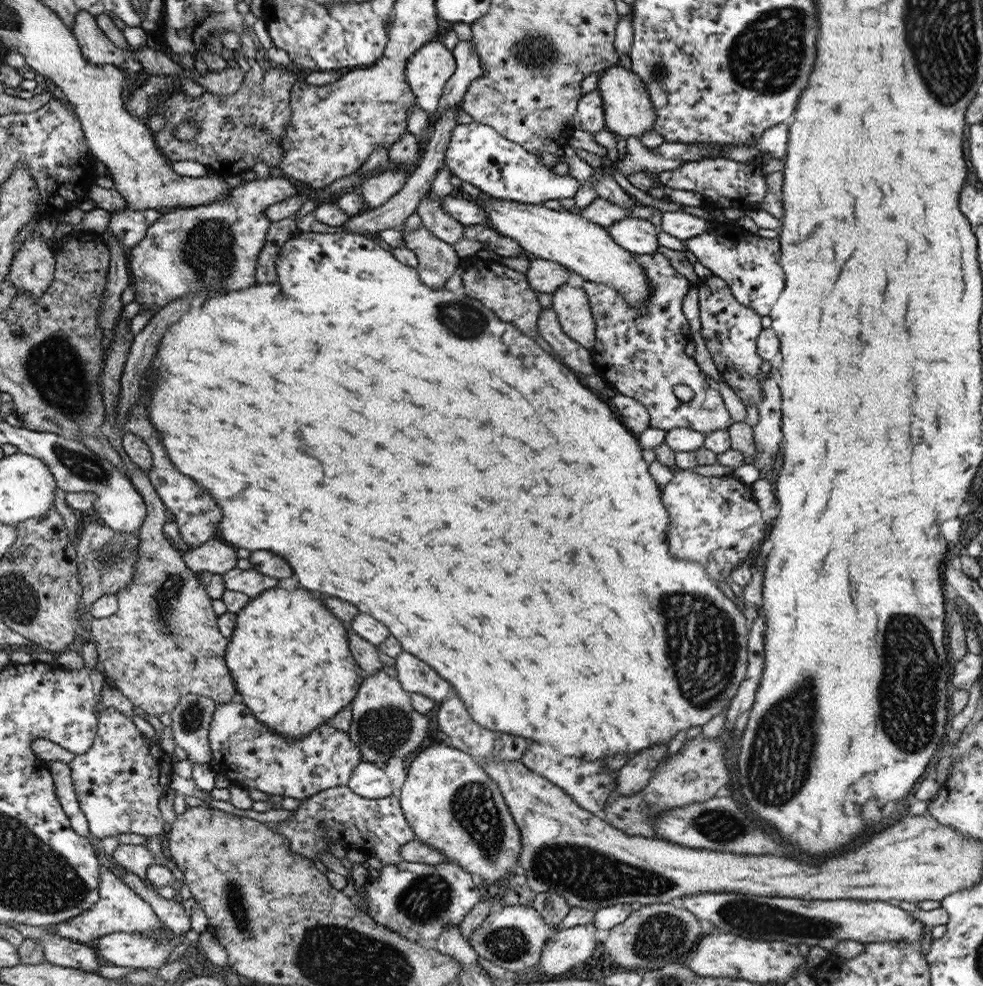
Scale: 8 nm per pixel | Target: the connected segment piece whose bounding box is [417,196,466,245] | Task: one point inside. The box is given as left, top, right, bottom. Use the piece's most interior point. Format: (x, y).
(442, 226)

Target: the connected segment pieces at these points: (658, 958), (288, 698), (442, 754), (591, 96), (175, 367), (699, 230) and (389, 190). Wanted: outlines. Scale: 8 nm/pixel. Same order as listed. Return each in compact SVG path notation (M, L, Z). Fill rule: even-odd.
M671 903L651 904L635 906L635 909L628 915L628 918L613 927L606 940L603 940L606 952L610 955L613 964L619 968L644 970L669 969L675 962L685 962L693 956L694 945L703 936L699 920L688 909L676 908Z
M276 585L276 587L262 591L260 595L251 598L246 606L240 612L237 612L236 628L231 638L232 646L227 646L227 666L232 666L232 674L236 674L236 682L240 682L240 693L237 697L242 698L242 701L251 707L252 715L263 726L270 727L285 737L304 737L315 732L320 726L326 725L334 719L335 715L346 708L346 704L350 704L352 698L359 693L360 676L358 676L358 670L360 668L358 668L359 664L356 664L355 658L352 658L350 638L347 635L347 623L344 624L343 620L338 620L336 616L332 616L328 612L328 608L306 590L286 590Z
M450 743L434 744L421 751L410 762L399 803L408 825L416 833L416 838L438 849L448 860L454 860L470 874L480 874L482 880L498 884L500 877L510 876L511 867L514 870L518 865L522 850L519 828L495 780L469 754Z
M598 90L580 97L571 124L574 129L594 134L605 129L604 104Z
M274 282L274 284L266 284L266 285L260 285L260 284L257 284L257 285L256 285L256 286L254 286L254 288L252 288L252 290L240 290L240 292L230 292L230 294L224 294L224 296L222 296L222 294L218 294L218 296L216 296L216 298L208 298L208 300L206 300L206 304L202 304L202 306L200 306L200 308L192 308L192 314L184 314L184 316L182 316L182 320L180 320L180 322L178 322L178 324L174 324L174 326L172 326L172 328L170 328L170 330L168 330L168 332L166 332L166 334L164 334L164 340L162 340L162 344L160 344L160 350L158 350L158 354L156 354L156 358L154 358L154 366L156 366L156 370L158 370L158 374L160 374L160 378L158 378L158 382L156 382L156 386L154 386L154 392L152 392L152 402L150 402L150 414L152 414L152 424L154 424L154 426L156 426L156 428L158 428L158 430L160 430L160 432L166 432L166 434L162 434L162 438L164 438L164 442L163 442L163 446L166 446L166 448L168 448L168 450L167 450L167 452L168 452L168 455L169 455L169 456L172 456L172 458L171 458L171 461L172 461L172 462L176 462L176 467L177 467L177 468L178 468L178 469L179 469L179 470L180 470L180 471L181 471L181 472L184 472L184 474L185 474L185 475L188 475L188 476L189 476L189 477L190 477L190 478L196 478L196 482L200 482L200 484L202 484L202 486L204 486L204 488L208 488L208 490L210 490L210 494L212 494L212 496L214 496L214 498L216 498L216 500L215 500L215 501L216 501L216 502L217 502L217 503L218 503L218 502L220 502L220 510L222 510L222 511L223 511L223 521L222 521L222 522L220 522L220 526L219 526L219 532L218 532L218 534L219 534L219 536L218 536L218 539L219 539L219 540L222 540L222 541L223 541L223 542L226 542L226 543L227 543L227 544L230 544L230 546L232 546L232 547L234 547L234 548L236 548L236 549L239 549L239 548L247 548L247 549L248 549L248 550L250 550L250 551L251 551L251 552L252 552L252 551L255 551L255 550L272 550L272 552L276 552L276 554L280 554L280 556L282 556L282 558L284 558L284 560L288 560L288 564L290 564L290 566L292 566L292 570L294 570L294 574L296 574L296 576L298 576L298 578L300 578L300 586L302 586L302 588L308 588L308 590L316 590L316 592L322 592L322 594L328 594L328 596L336 596L336 598L344 598L344 600L348 600L348 602L352 602L352 604L354 604L354 606L358 606L358 610L360 610L360 612L366 612L366 614L372 614L372 616L374 616L374 618L376 618L376 620L380 620L380 622L382 622L382 624L386 624L386 626L388 626L388 630L389 630L389 631L390 631L390 634L391 634L391 635L392 635L392 636L394 636L394 638L396 638L396 640L398 640L398 642L400 642L400 644L401 644L401 646L402 646L402 649L403 649L403 651L405 651L405 652L408 652L408 654L412 654L412 656L416 656L416 658L420 658L420 661L421 661L421 662L426 662L426 664L428 664L428 666L432 666L432 668L434 668L434 670L436 670L436 672L438 672L438 674L440 674L440 676L442 676L442 678L444 678L444 680L448 680L448 682L450 682L450 684L452 684L452 688L454 688L454 690L456 690L456 692L458 692L458 696L460 696L460 698L462 698L462 702L464 702L464 704L466 704L466 710L468 710L468 715L469 715L469 716L470 716L470 717L471 717L471 718L472 718L472 720L474 720L474 721L475 721L475 722L476 722L476 723L477 723L477 724L478 724L478 725L479 725L479 726L482 726L482 727L483 727L483 728L486 728L486 729L488 729L488 730L492 730L492 732L504 732L504 734L516 734L516 736L520 736L520 737L522 737L522 738L525 738L525 739L527 739L527 740L528 740L528 741L534 741L534 742L538 742L538 743L540 743L540 744L542 744L542 746L552 746L552 747L558 747L558 746L560 746L560 747L564 747L564 746L565 746L565 744L566 744L566 745L567 745L567 746L568 746L568 747L573 747L573 749L556 749L556 750L559 750L559 751L564 751L564 753L565 753L565 754L574 754L574 755L579 755L579 756L582 756L582 758L584 758L584 760L586 760L586 762L588 762L588 760L590 760L590 762L592 762L592 760L600 760L600 758L612 758L612 757L614 757L614 756L618 756L618 754L626 754L626 756L629 756L629 757L630 757L630 758L631 758L631 757L632 757L632 756L633 756L633 755L634 755L634 754L638 754L638 752L642 752L642 750L646 750L646 748L650 748L650 746L656 746L656 744L668 744L668 742L669 742L669 741L670 741L670 740L672 740L672 738L674 738L674 736L676 736L676 734L678 734L678 732L680 732L680 730L684 730L684 732L687 732L687 730L688 730L688 729L689 729L689 728L692 728L692 727L693 727L693 726L699 726L699 725L700 725L700 726L703 726L703 725L705 725L705 724L706 724L706 723L708 723L708 722L710 722L710 720L712 720L712 718L714 718L714 717L716 717L716 716L718 716L718 715L719 715L719 714L721 714L721 713L722 713L722 712L723 712L723 710L724 710L724 708L726 708L726 706L728 706L728 704L730 704L730 702L731 702L731 700L732 700L732 699L733 699L733 698L734 698L734 695L736 695L736 694L737 694L737 691L738 691L738 690L739 690L739 687L740 687L740 684L741 684L741 683L742 683L742 682L743 682L743 680L744 680L744 678L745 678L745 674L746 674L746 672L747 672L747 667L748 667L748 664L749 664L749 663L748 663L748 660L749 660L749 655L748 655L748 645L747 645L747 642L748 642L748 640L749 640L749 631L750 631L750 629L749 629L749 626L750 626L750 624L749 624L749 622L748 622L748 621L746 621L746 617L744 617L744 614L743 614L743 613L742 613L742 611L740 611L740 609L738 609L738 606L737 606L737 605L736 605L736 603L734 603L734 601L733 601L733 600L732 600L732 599L730 599L730 598L728 598L728 597L726 597L726 594L724 594L724 592L723 592L723 591L722 591L722 590L720 590L720 588L719 588L719 587L718 587L718 585L717 585L717 582L716 582L716 581L714 581L714 580L712 580L712 577L710 577L710 575L708 575L708 571L706 571L706 569L704 569L704 565L700 565L700 563L698 563L698 562L696 562L696 561L688 561L688 559L680 559L680 560L678 560L678 558L674 558L674 556L670 556L670 552L668 552L668 544L666 544L666 538L667 538L667 536L668 536L668 530L669 530L669 518L668 518L668 511L667 511L667 510L666 510L666 508L664 508L664 503L663 503L663 502L662 502L662 497L661 497L661 490L660 490L660 487L659 487L659 486L658 486L658 485L657 485L657 484L656 484L656 481L654 481L654 478L653 478L653 477L652 477L652 476L651 476L651 475L650 475L650 473L648 473L648 467L649 467L649 465L648 465L648 462L646 462L646 460L644 460L644 458L643 458L643 457L642 457L642 450L643 450L643 449L642 449L642 448L641 448L641 447L640 447L640 446L639 446L639 444L638 444L638 441L637 441L637 436L636 436L636 435L635 435L635 434L633 434L633 433L631 433L631 432L630 432L630 431L629 431L629 430L628 430L628 429L627 429L627 428L626 428L626 427L625 427L625 426L624 426L624 425L623 425L623 424L622 424L622 421L620 421L620 420L618 420L618 418L616 418L616 416L614 416L614 412L612 412L612 410L610 410L610 408L608 408L608 404L604 404L604 402L602 402L602 400L600 400L600 398L598 398L598 396L594 396L594 394L592 394L592 392L590 392L590 390L588 390L588 388L584 388L584 384L582 384L582 382L580 382L580 380L572 380L572 378L576 378L576 374L574 374L574 372L572 372L572 370L570 370L570 368L566 368L566 366L564 366L564 364L560 364L560 362L558 362L558 360L554 360L554 358L552 358L552 354L548 354L548 352L544 352L544 349L542 349L542 348L540 348L540 346L539 346L539 345L538 345L538 344L537 344L537 343L536 343L536 341L535 341L535 339L532 339L532 338L530 338L530 337L528 337L528 336L527 336L527 335L525 335L525 334L522 334L522 332L520 332L520 330L518 330L518 328L516 328L516 326L514 326L514 324L512 324L512 323L510 323L510 322L504 322L504 321L503 321L503 320L500 320L500 318L498 318L498 316L496 316L496 315L494 315L494 312L492 312L492 310L489 310L489 309L488 309L488 308L487 308L487 307L484 307L484 306L483 306L483 302L480 302L480 301L479 301L479 300L476 300L476 299L475 299L475 298L472 298L472 297L469 297L469 296L468 296L468 295L467 295L467 291L465 291L465 292L454 292L454 291L449 291L449 290L447 290L447 289L444 289L444 290L436 290L436 288L426 288L426 286L424 286L424 288L422 288L422 292L420 292L420 294L418 294L418 296L416 296L416 298L412 298L412 300L410 300L410 304L406 304L406 308L404 308L404 316L400 316L400 314L398 314L398 316L396 316L396 314L392 314L392 318L396 318L396 322L394 322L394 320L392 320L392 322L386 322L386 324L382 324L382 326L372 326L372 324L370 324L370 326L368 326L368 324L364 324L364 320L362 320L362 318L360 318L360 324L362 324L362 326L364 326L364 328L362 328L362 330L344 330L344 318L342 318L342 316L340 316L340 314L312 314L312 312L304 312L304 310L302 310L302 306L298 306L298 302L296 302L296 300L294 300L294 298L290 298L290 296L288 296L288 295L287 295L287 294L284 294L284 290L283 290L283 288L282 288L282 287L280 287L280 284L278 284L278 282Z
M679 211L664 212L659 228L666 234L680 239L680 241L688 241L707 232L711 225L711 222L703 218Z
M395 169L384 171L375 176L369 176L360 183L360 192L364 203L364 211L374 210L385 204L392 196L395 196L406 183L409 176L407 170Z

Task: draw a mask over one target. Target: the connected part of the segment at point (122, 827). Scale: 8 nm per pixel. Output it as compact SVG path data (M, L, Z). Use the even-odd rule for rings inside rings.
M113 707L104 708L100 712L99 734L96 734L95 744L86 753L74 755L70 761L70 776L73 788L82 812L87 818L92 836L100 840L117 834L140 834L147 837L156 837L162 832L164 820L160 816L158 804L168 790L172 778L170 758L166 756L154 738L146 738L122 712Z

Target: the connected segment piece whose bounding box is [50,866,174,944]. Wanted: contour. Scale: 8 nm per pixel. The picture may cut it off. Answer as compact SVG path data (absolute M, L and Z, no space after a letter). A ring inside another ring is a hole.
M103 866L102 874L103 886L99 890L100 900L96 901L96 904L92 905L88 912L84 912L78 917L72 917L72 920L62 921L60 925L50 927L54 935L85 944L88 941L118 932L135 933L150 939L154 938L158 944L164 939L173 939L173 933L158 919L158 915L152 910L150 904L136 894L120 877L116 876L110 867Z

